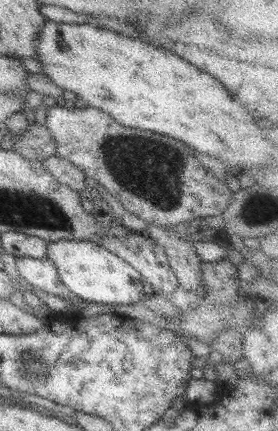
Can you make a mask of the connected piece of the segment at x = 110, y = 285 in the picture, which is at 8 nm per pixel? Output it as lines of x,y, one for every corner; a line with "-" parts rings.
85,240
46,242
46,258
56,267
59,281
75,296
89,303
103,303
109,310
115,305
129,305
139,300
149,302
152,287
138,271
98,243

